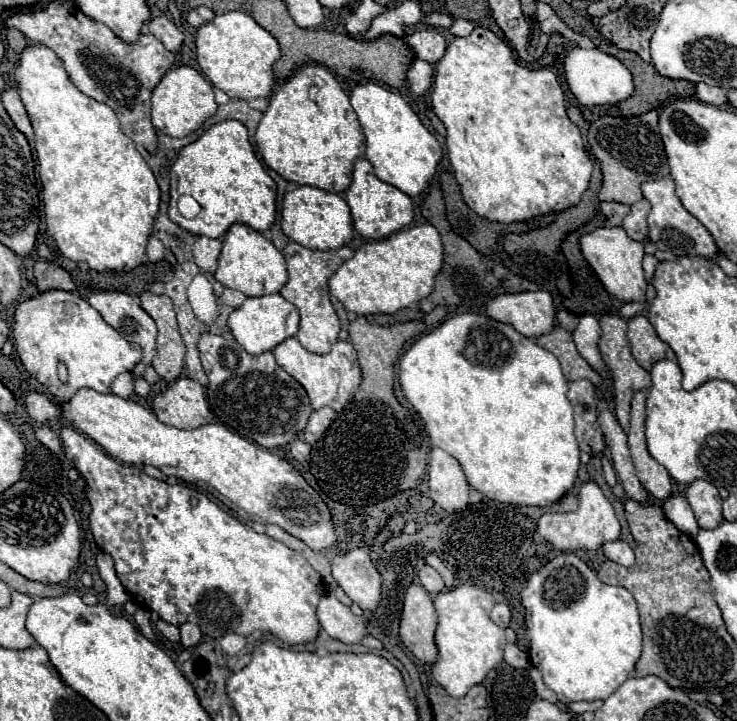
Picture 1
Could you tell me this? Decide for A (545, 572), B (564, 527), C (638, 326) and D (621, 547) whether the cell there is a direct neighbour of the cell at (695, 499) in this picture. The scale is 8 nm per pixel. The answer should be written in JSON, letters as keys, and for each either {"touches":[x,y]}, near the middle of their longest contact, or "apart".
{"A":"apart","B":"apart","C":"apart","D":"apart"}

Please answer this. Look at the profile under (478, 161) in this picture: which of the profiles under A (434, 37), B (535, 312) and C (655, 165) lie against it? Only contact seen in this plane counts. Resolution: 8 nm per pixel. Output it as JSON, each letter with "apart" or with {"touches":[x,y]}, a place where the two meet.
{"A":{"touches":[442,55]},"B":"apart","C":{"touches":[589,151]}}

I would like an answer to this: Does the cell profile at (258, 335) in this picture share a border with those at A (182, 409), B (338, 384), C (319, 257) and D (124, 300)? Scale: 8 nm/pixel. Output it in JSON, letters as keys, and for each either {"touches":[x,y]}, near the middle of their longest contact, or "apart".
{"A":"apart","B":{"touches":[282,341]},"C":{"touches":[296,308]},"D":"apart"}

